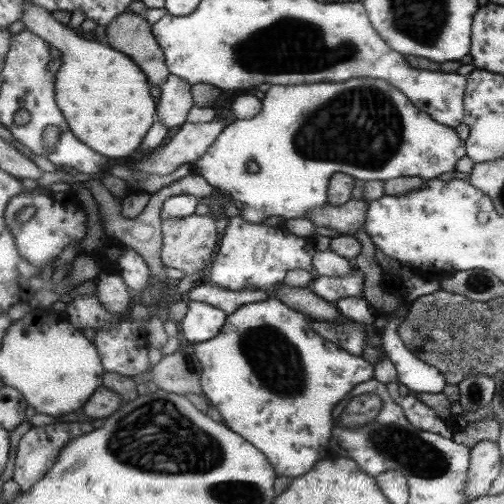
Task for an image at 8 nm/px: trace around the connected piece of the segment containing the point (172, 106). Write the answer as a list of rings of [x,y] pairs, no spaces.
[[[171,75],[161,86],[160,116],[157,119],[164,127],[171,129],[187,122],[188,113],[194,108],[191,83]]]

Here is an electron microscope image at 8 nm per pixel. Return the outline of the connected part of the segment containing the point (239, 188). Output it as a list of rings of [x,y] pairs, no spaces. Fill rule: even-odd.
[[[352,78],[348,82],[317,82],[311,85],[274,85],[270,86],[270,90],[266,92],[266,96],[262,101],[262,110],[255,118],[236,120],[232,124],[228,124],[223,132],[212,142],[212,146],[208,148],[207,153],[192,162],[192,174],[204,177],[215,189],[222,190],[226,194],[232,194],[234,200],[240,200],[246,204],[240,209],[240,215],[243,219],[247,219],[252,224],[265,224],[266,218],[269,216],[281,216],[282,219],[306,218],[312,208],[320,208],[327,204],[327,188],[330,184],[331,176],[334,173],[345,172],[355,179],[362,181],[379,181],[392,180],[400,177],[422,177],[424,180],[432,180],[444,174],[444,172],[452,172],[456,168],[456,163],[462,156],[467,154],[466,142],[458,137],[455,129],[446,126],[443,123],[436,122],[429,114],[421,111],[415,103],[410,102],[407,95],[400,92],[399,87],[392,86],[391,83],[383,80],[374,80],[374,78]]]

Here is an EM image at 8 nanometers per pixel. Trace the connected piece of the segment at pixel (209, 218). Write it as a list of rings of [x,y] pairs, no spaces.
[[[214,212],[200,216],[190,215],[183,218],[170,217],[161,221],[162,248],[160,259],[162,264],[170,268],[177,268],[186,272],[186,275],[202,273],[203,268],[210,260],[210,254],[218,242],[218,230],[216,230],[216,220]]]

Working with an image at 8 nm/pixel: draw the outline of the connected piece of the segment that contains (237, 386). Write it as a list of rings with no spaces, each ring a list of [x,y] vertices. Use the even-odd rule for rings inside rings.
[[[270,295],[268,299],[260,302],[251,302],[250,305],[243,305],[236,313],[232,313],[227,318],[227,324],[223,327],[222,333],[208,340],[207,342],[195,343],[193,350],[198,361],[202,365],[202,374],[200,376],[203,396],[212,402],[212,406],[222,414],[222,418],[228,422],[228,426],[232,426],[232,430],[236,430],[236,434],[240,434],[242,438],[248,438],[248,442],[252,442],[252,446],[260,446],[260,450],[264,450],[264,454],[268,454],[266,458],[272,458],[272,466],[276,466],[276,470],[280,470],[280,476],[302,476],[306,472],[312,470],[312,466],[319,464],[320,460],[329,459],[330,444],[332,444],[332,416],[334,416],[335,406],[340,404],[357,385],[371,381],[374,378],[374,367],[371,362],[360,355],[352,355],[350,352],[343,350],[338,344],[333,344],[328,339],[324,339],[318,332],[312,330],[310,326],[310,318],[297,311],[293,307],[289,307],[280,299]]]

